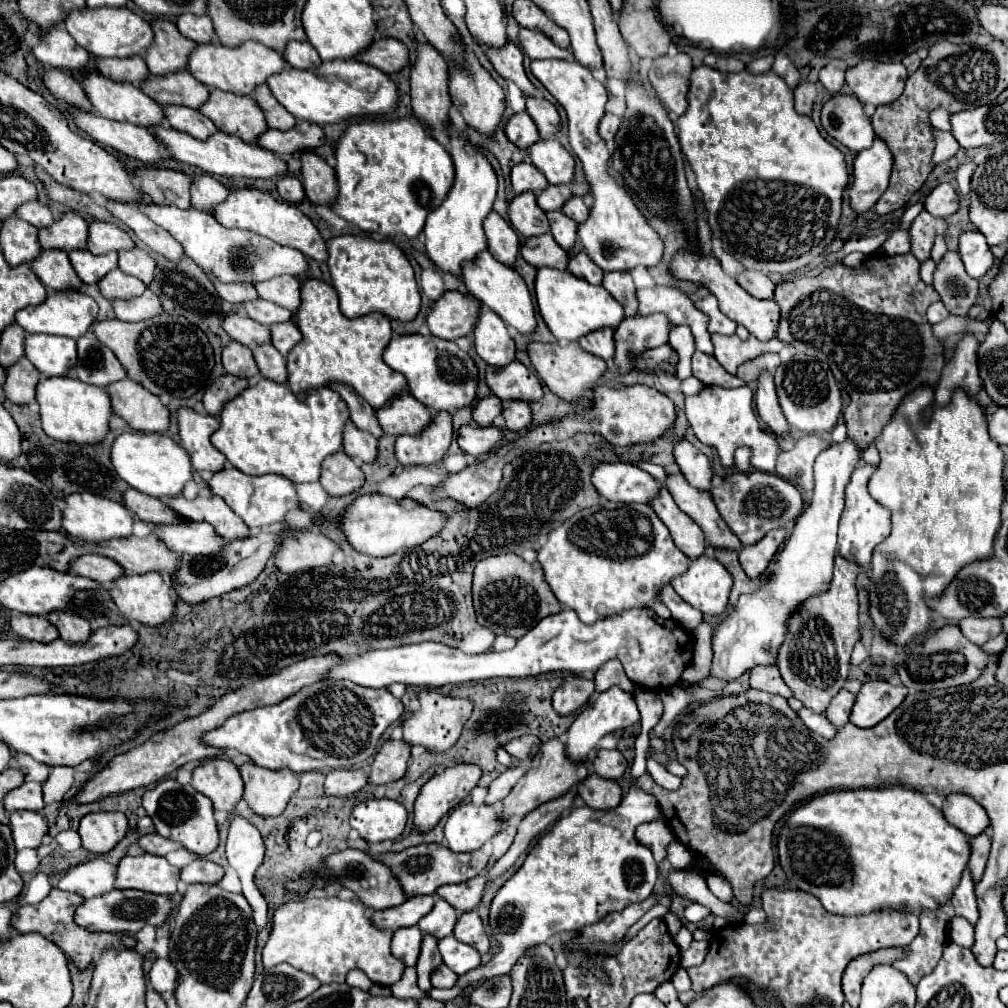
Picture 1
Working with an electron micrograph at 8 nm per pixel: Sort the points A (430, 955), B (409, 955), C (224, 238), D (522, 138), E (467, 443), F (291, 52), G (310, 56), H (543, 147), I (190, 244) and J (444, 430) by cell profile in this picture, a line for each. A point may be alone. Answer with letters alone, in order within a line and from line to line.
A
B
C I
D
E
F G
H
J

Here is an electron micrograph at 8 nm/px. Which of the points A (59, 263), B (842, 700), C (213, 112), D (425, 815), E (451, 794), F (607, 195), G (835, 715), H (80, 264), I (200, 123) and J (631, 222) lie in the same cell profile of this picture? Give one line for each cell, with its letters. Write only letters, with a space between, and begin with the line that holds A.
A
B G
C
D E
F J
H
I

